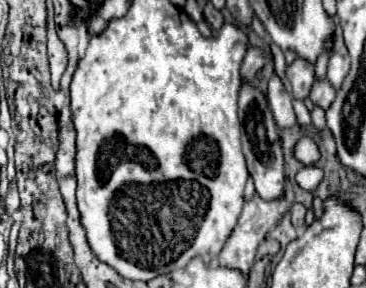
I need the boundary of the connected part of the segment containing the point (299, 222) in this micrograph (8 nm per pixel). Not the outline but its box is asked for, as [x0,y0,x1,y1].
[291,204,307,228]

